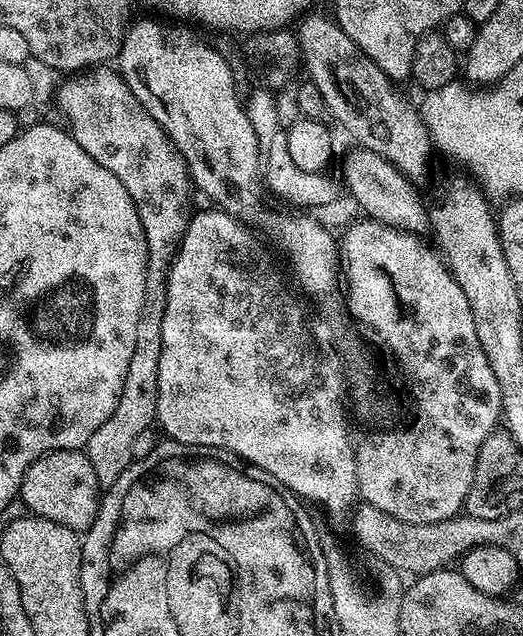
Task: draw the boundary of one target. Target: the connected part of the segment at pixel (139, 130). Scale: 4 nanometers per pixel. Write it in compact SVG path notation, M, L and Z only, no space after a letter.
M92 67L87 71L77 72L64 79L60 90L56 93L56 101L60 104L60 113L65 117L66 128L71 133L78 147L94 159L94 163L102 163L106 171L118 175L122 187L136 204L138 215L142 219L142 227L146 235L148 258L146 259L146 295L142 299L142 315L138 315L138 335L134 342L134 355L130 358L130 368L126 370L126 383L122 383L122 395L118 399L118 407L114 407L114 415L90 435L86 452L90 459L90 467L94 467L94 475L98 475L101 487L112 485L122 471L131 465L132 446L134 439L142 431L153 428L156 421L156 408L158 407L158 359L162 359L162 315L166 311L166 291L168 290L168 273L176 259L176 252L180 250L182 239L188 230L188 223L192 220L194 206L192 194L194 186L192 177L188 173L188 165L178 147L168 138L166 131L138 103L138 99L130 91L119 72L112 67Z

